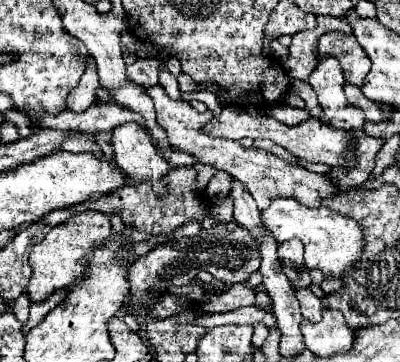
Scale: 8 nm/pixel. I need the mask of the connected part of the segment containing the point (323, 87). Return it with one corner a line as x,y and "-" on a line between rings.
326,55
310,73
308,83
318,95
318,103
336,129
362,129
364,111
348,103
344,95
344,71
336,57

